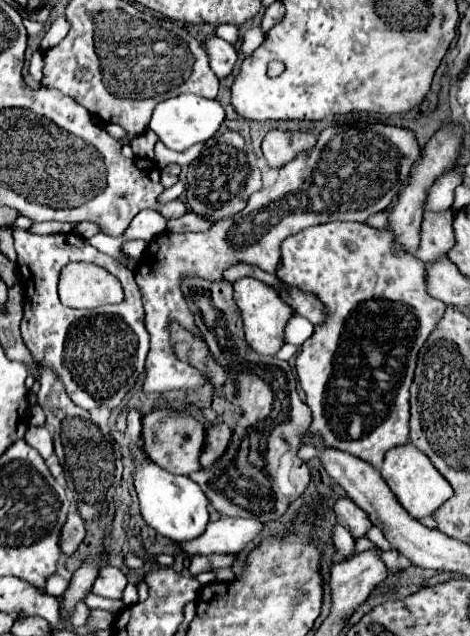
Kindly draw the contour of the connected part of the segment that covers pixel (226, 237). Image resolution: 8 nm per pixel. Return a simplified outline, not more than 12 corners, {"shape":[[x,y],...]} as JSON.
{"shape":[[331,126],[211,232],[165,232],[135,268],[143,390],[209,382],[175,274],[273,268],[287,236],[385,210],[421,150],[411,130]]}

